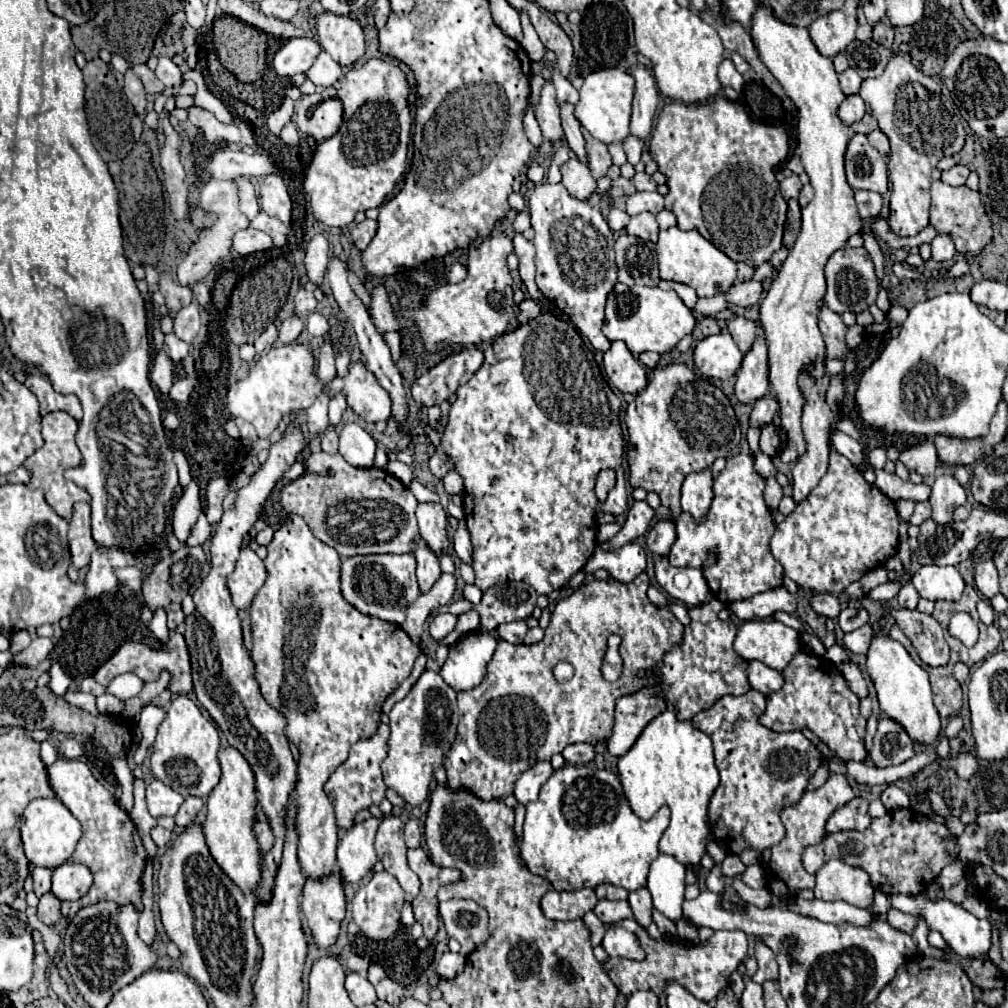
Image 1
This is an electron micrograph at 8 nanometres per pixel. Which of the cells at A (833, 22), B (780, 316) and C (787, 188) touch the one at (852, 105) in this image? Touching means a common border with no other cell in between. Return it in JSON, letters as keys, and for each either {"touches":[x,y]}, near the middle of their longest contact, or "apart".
{"A":"apart","B":{"touches":[839,116]},"C":"apart"}

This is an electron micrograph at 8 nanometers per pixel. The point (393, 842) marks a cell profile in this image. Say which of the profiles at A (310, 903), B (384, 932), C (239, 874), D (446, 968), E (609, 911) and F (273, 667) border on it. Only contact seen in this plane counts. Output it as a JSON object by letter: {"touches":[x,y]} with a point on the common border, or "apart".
{"A":"apart","B":{"touches":[397,882]},"C":"apart","D":"apart","E":"apart","F":"apart"}

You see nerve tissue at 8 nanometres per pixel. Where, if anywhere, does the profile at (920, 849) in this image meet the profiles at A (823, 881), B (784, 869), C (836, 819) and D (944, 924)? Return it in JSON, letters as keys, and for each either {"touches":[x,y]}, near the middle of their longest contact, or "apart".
{"A":{"touches":[851,866]},"B":{"touches":[803,853]},"C":{"touches":[852,829]},"D":{"touches":[909,894]}}

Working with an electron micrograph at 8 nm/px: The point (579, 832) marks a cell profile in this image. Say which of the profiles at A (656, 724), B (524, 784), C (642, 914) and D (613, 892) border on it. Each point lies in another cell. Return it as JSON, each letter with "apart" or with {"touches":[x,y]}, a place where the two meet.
{"A":{"touches":[644,818]},"B":{"touches":[540,788]},"C":{"touches":[638,888]},"D":{"touches":[612,884]}}

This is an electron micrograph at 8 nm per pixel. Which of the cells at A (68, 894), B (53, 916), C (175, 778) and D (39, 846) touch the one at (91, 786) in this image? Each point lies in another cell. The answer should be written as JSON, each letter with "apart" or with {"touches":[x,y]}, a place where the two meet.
{"A":{"touches":[91,883]},"B":{"touches":[61,911]},"C":"apart","D":{"touches":[75,818]}}

